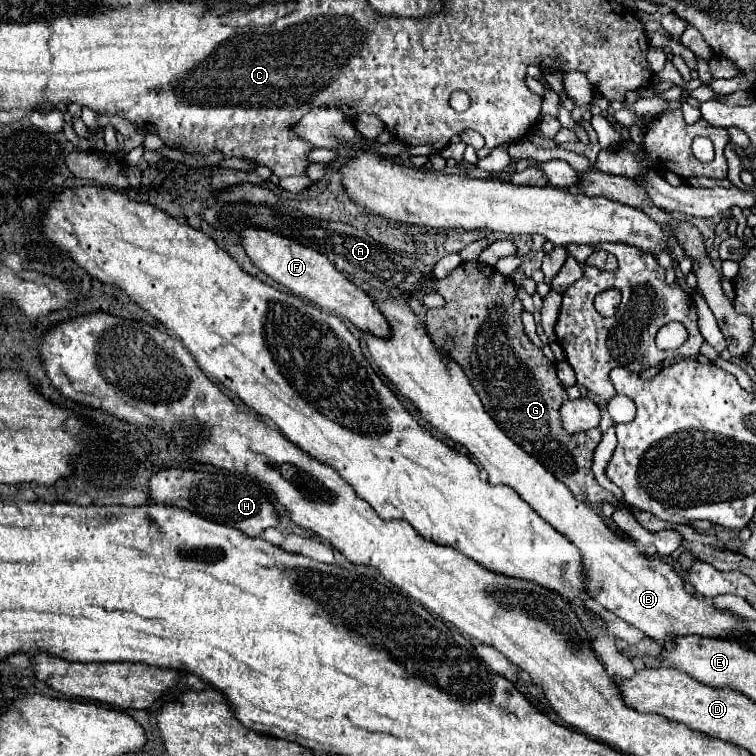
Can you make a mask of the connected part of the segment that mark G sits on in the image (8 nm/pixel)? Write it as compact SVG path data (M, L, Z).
M462 261L446 279L436 283L436 291L446 299L446 305L442 309L428 309L424 325L434 345L440 347L442 341L442 347L448 349L452 359L464 369L464 373L472 381L474 391L478 393L478 397L486 407L486 413L496 421L496 425L526 453L536 457L548 471L552 471L556 479L560 479L574 493L576 499L590 505L600 505L602 501L616 505L614 495L602 489L592 473L592 455L602 439L600 431L590 429L584 433L568 435L560 427L558 409L568 399L568 395L556 377L556 365L548 361L542 349L538 349L524 333L522 325L524 305L518 297L514 283L490 265L484 265L480 261Z

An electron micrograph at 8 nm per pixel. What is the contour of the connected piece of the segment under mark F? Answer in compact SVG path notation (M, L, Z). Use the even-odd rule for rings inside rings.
M256 227L246 229L240 237L242 237L242 245L244 245L248 257L252 259L252 263L258 269L262 269L266 275L270 275L276 283L280 283L294 295L304 297L304 299L316 303L318 307L332 311L336 317L348 319L362 333L370 333L380 339L390 339L392 329L390 329L386 317L382 315L382 311L376 307L372 295L368 295L368 291L364 291L362 287L354 285L342 271L338 271L334 267L334 263L326 255L320 255L316 249L296 243L274 231L264 231L264 229L256 229Z

